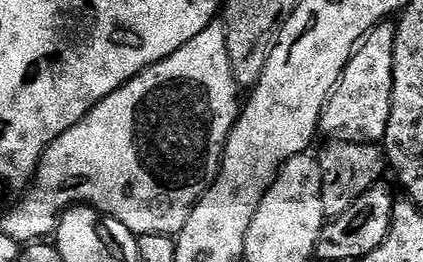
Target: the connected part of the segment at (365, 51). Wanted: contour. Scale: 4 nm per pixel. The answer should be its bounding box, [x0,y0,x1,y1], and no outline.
[319,20,396,144]

